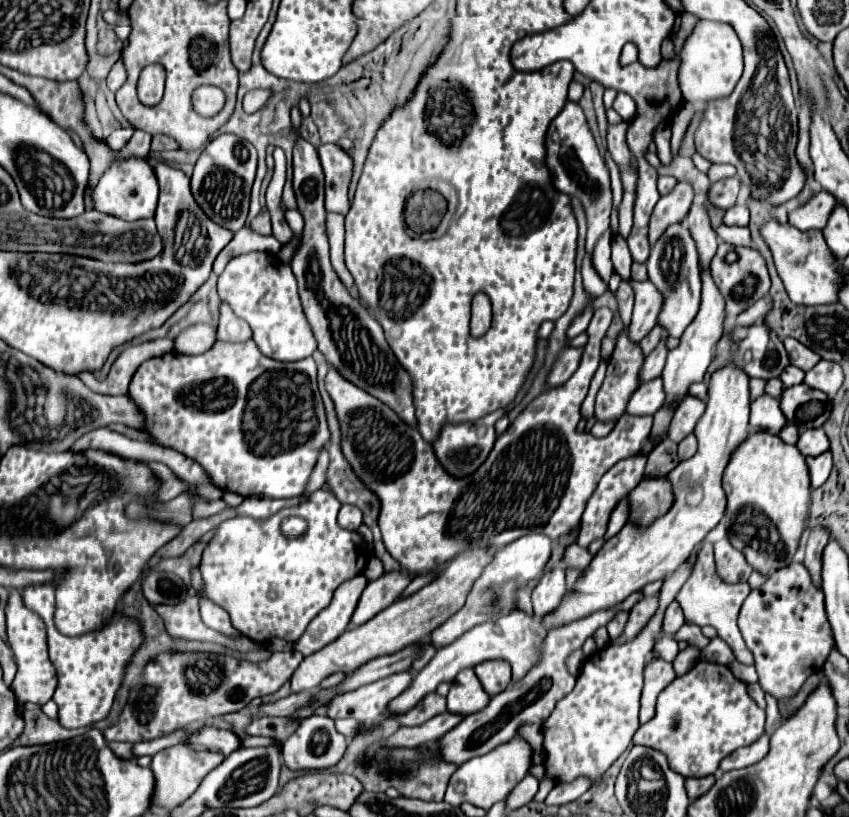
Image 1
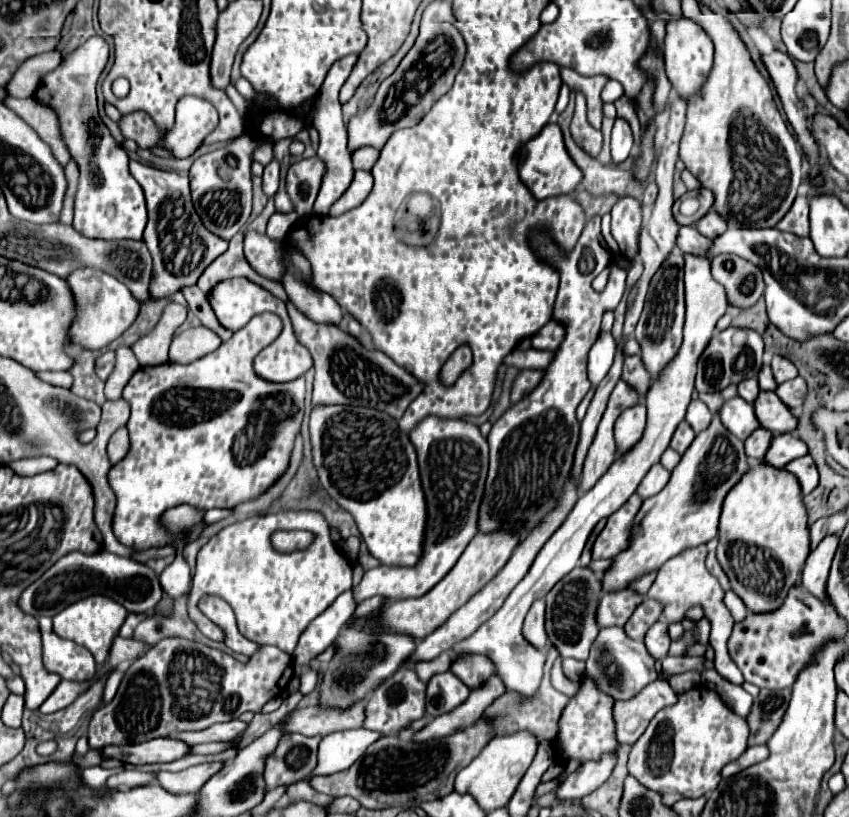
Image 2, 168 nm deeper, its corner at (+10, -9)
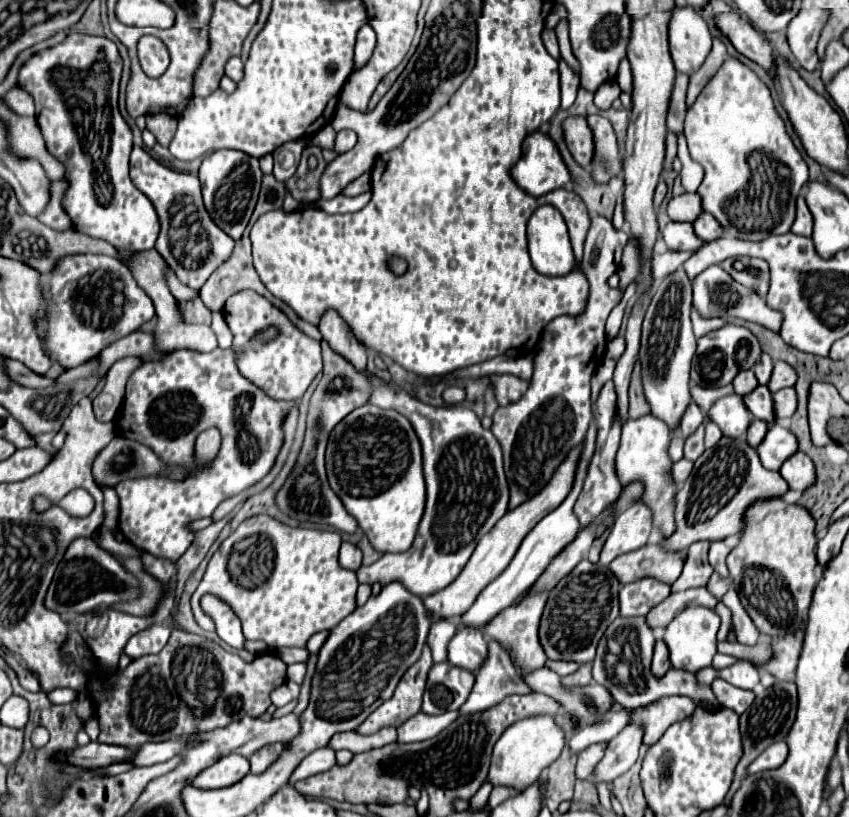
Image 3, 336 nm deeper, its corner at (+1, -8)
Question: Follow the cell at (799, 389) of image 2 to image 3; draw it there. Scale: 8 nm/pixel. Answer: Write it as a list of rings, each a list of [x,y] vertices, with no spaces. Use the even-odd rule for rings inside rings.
[[[793,386],[775,392],[773,400],[775,400],[775,416],[777,416],[777,420],[785,420],[785,418],[791,418],[795,414],[797,392],[795,392]]]

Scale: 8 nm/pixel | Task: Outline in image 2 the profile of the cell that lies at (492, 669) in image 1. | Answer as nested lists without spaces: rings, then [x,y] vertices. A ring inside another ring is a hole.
[[[468,653],[456,657],[450,665],[450,671],[456,673],[470,689],[474,689],[476,685],[482,685],[482,681],[486,681],[490,673],[494,673],[494,665],[490,665],[488,657]]]

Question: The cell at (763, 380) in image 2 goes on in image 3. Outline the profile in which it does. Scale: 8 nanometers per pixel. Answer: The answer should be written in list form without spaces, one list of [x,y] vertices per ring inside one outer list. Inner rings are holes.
[[[763,354],[761,360],[755,364],[753,372],[755,372],[759,384],[767,384],[769,378],[771,378],[771,372],[773,372],[773,362],[771,362],[771,358],[769,358],[767,354]]]

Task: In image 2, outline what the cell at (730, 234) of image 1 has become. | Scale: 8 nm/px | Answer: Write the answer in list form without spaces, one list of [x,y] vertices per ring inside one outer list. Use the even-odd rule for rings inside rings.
[[[680,227],[676,247],[684,255],[702,255],[702,253],[706,253],[706,249],[710,249],[710,239],[702,237],[696,231],[696,227]]]

